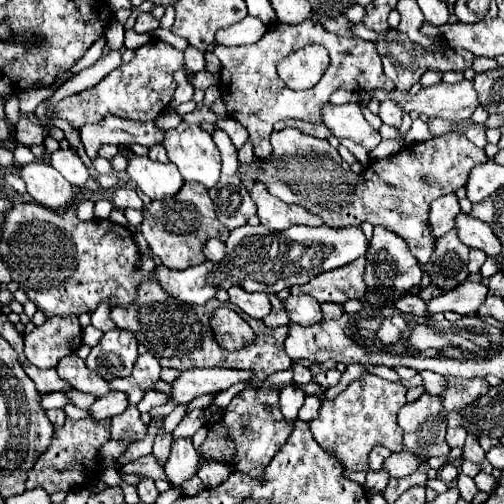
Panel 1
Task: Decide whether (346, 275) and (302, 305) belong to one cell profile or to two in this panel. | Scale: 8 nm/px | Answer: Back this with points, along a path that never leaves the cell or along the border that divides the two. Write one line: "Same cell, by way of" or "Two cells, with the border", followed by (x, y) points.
Two cells, with the border (292, 295), (306, 294), (312, 296), (315, 300), (317, 300), (317, 302), (319, 302), (319, 304), (322, 305)

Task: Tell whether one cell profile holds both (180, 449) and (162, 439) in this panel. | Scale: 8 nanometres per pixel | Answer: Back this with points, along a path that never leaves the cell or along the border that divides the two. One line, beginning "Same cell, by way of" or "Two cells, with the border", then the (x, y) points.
Two cells, with the border (163, 464), (167, 463), (167, 460), (169, 459), (171, 453), (171, 444), (174, 441)

